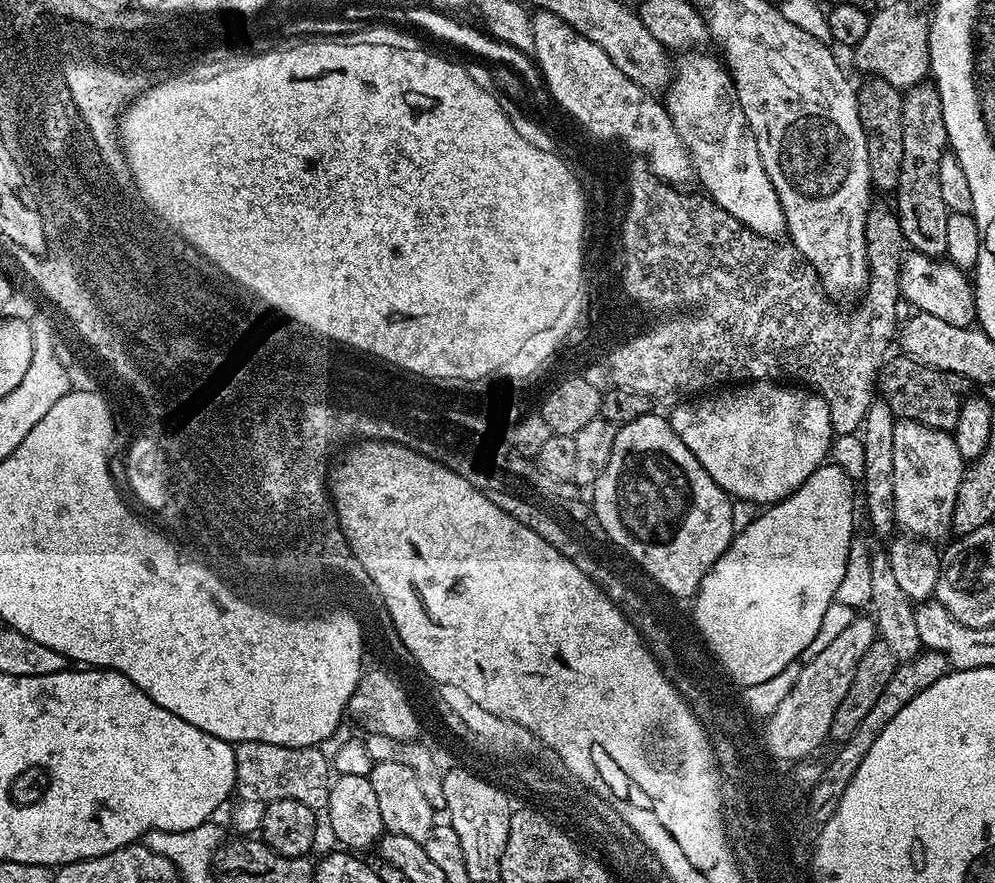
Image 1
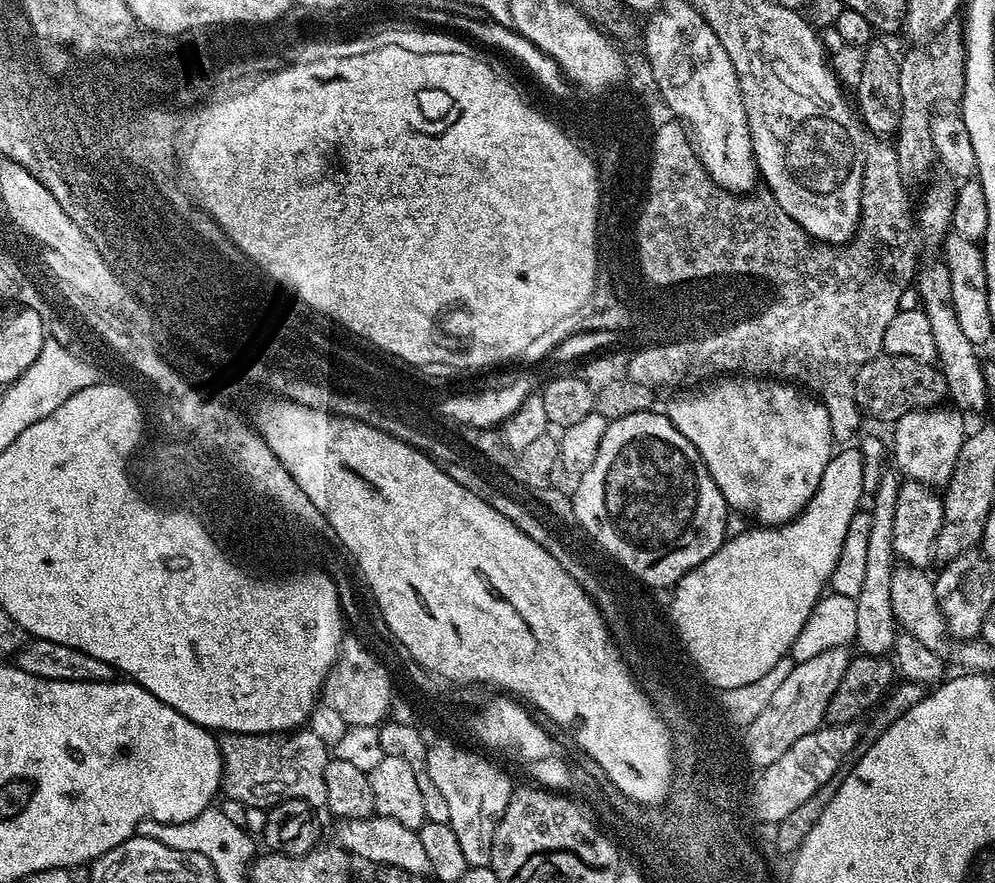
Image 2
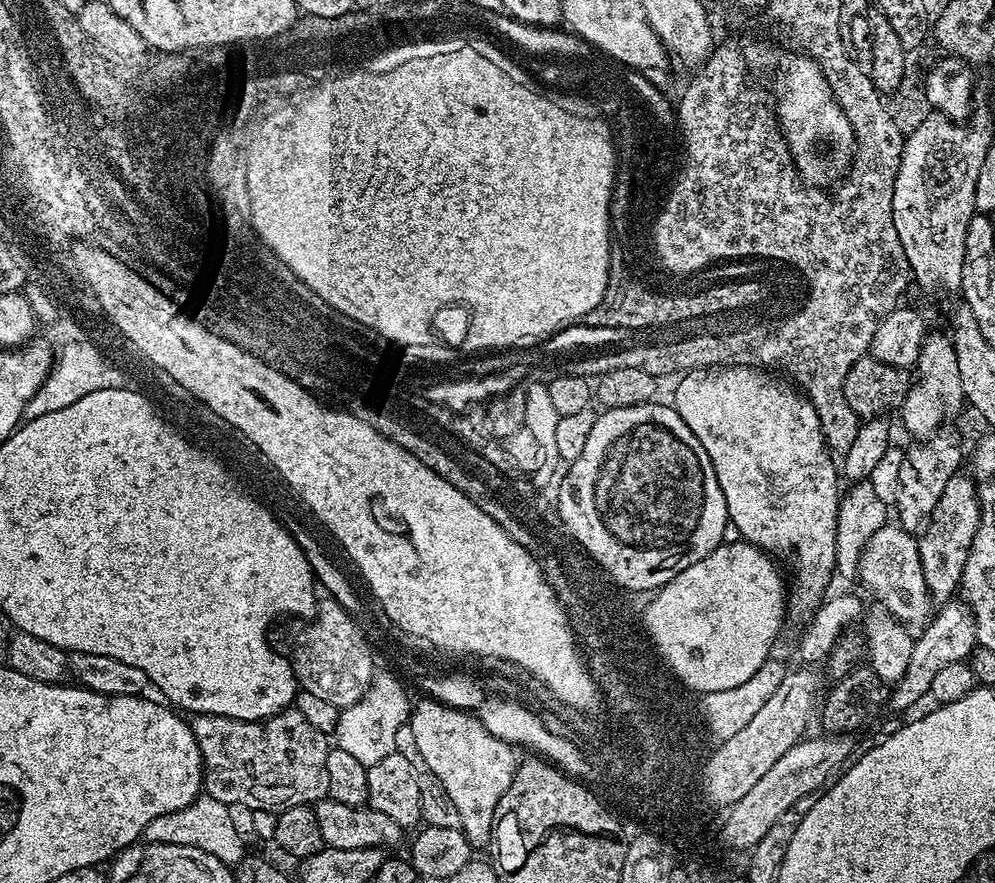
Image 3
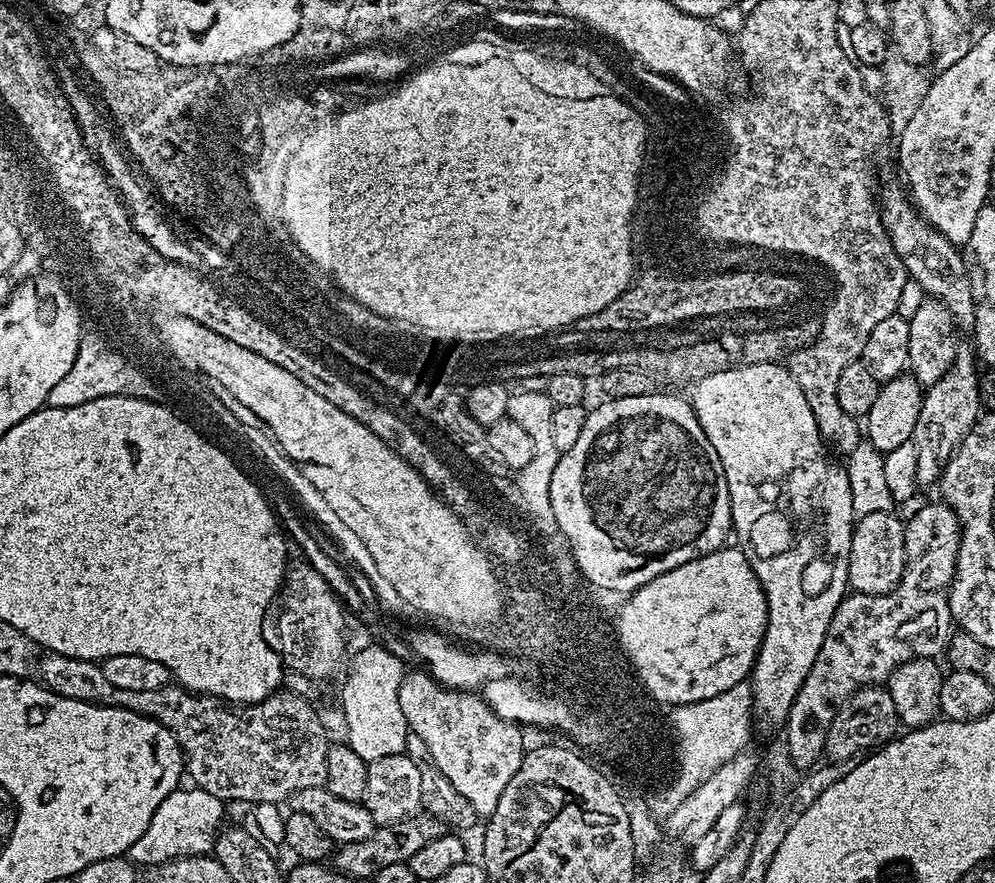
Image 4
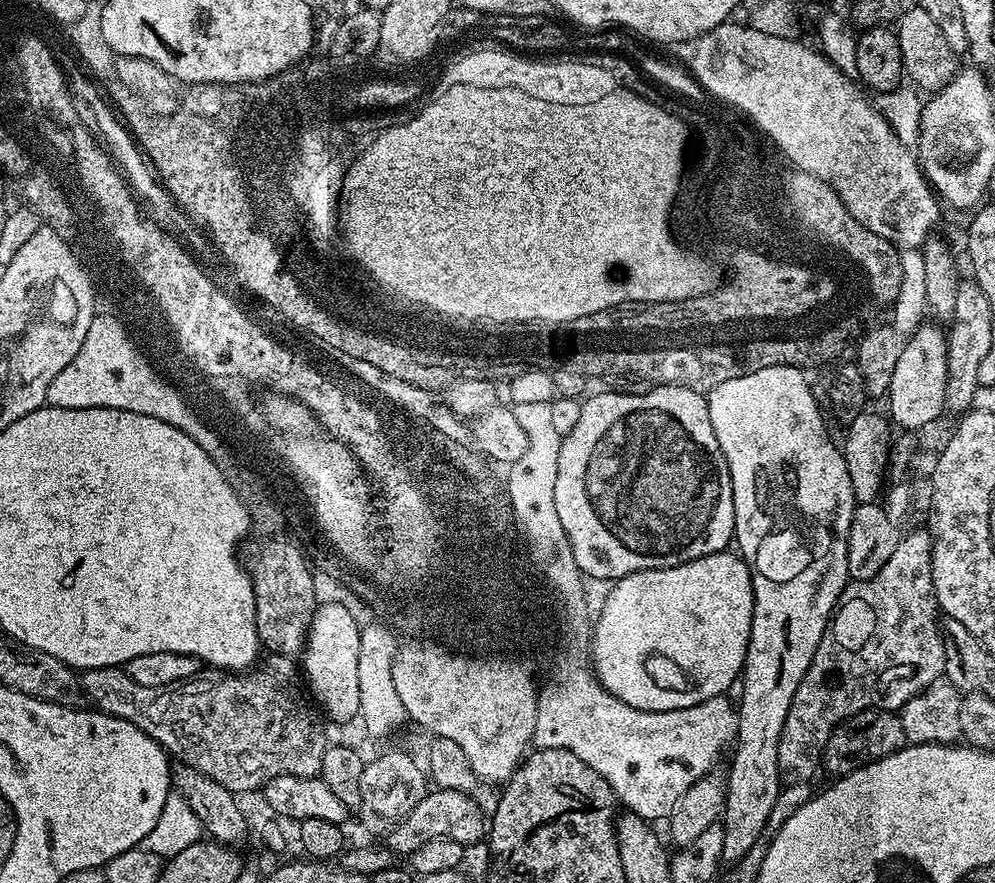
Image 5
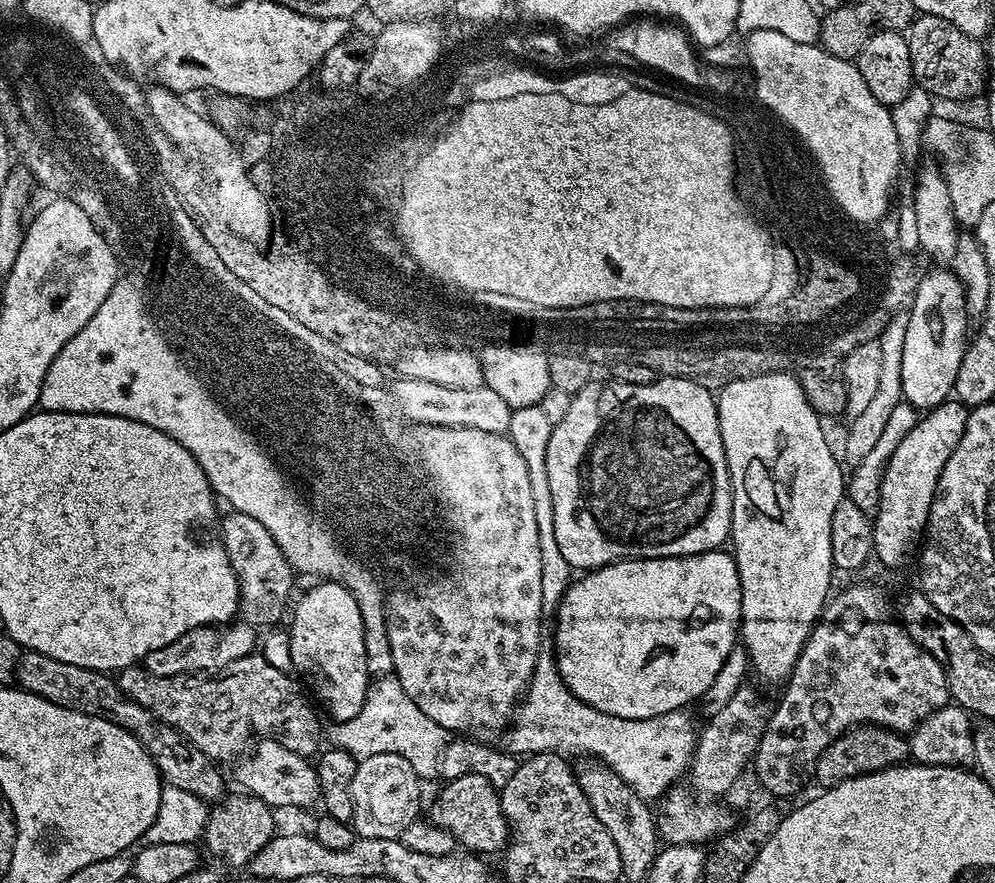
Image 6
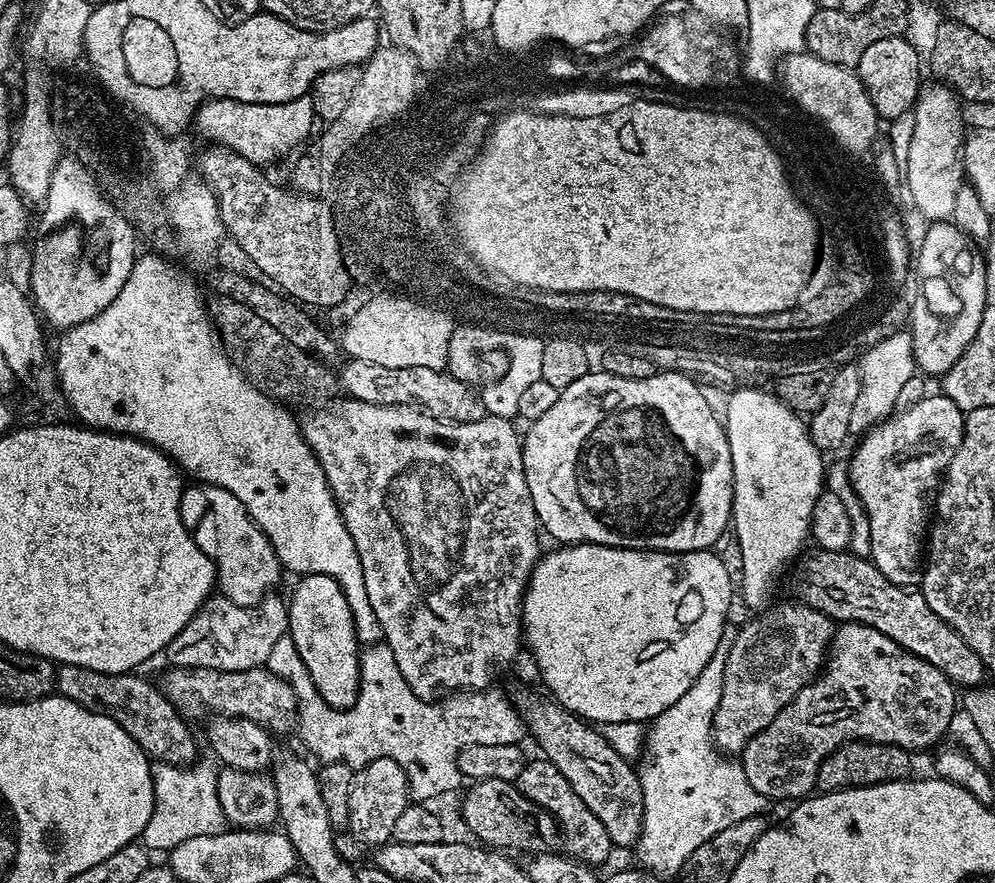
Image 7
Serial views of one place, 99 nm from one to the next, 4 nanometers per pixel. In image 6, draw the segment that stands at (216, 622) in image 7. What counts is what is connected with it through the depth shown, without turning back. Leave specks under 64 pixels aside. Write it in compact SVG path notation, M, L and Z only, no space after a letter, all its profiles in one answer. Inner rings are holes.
M247 622L229 623L224 627L209 626L195 628L182 638L170 642L170 646L162 646L162 650L150 650L142 662L143 668L152 676L178 676L181 674L204 674L209 670L224 668L243 656L251 656L257 651L257 629Z

